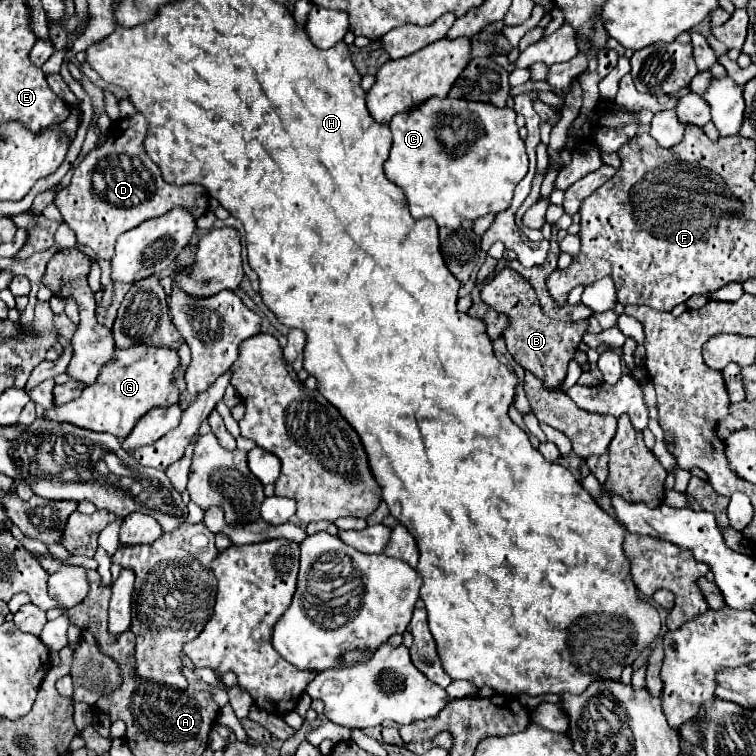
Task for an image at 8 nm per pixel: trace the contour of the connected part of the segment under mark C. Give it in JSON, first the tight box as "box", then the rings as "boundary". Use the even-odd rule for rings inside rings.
{"box":[383,97,527,229],"boundary":[[[431,97],[429,101],[425,101],[423,105],[409,109],[409,111],[401,111],[397,113],[391,123],[391,133],[393,133],[393,145],[391,145],[391,153],[387,157],[387,161],[383,163],[385,167],[385,175],[403,189],[407,201],[409,201],[409,211],[415,219],[435,219],[439,227],[447,227],[447,229],[459,229],[461,223],[465,219],[479,219],[487,213],[499,213],[505,211],[511,205],[513,199],[513,191],[517,187],[517,183],[525,177],[527,173],[527,153],[525,153],[525,141],[519,137],[519,129],[515,123],[515,111],[509,107],[495,107],[495,105],[487,105],[481,101],[465,101],[465,99],[453,99],[453,97]],[[441,107],[451,107],[451,115],[465,115],[465,113],[473,113],[475,115],[475,123],[483,129],[483,135],[477,137],[467,151],[457,157],[457,155],[449,155],[443,147],[443,143],[437,137],[437,129],[439,129],[439,117],[441,117]]]}

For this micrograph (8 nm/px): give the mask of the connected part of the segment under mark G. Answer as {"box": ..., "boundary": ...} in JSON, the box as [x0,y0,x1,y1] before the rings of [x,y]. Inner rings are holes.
{"box":[45,345,181,437],"boundary":[[[133,345],[129,349],[117,349],[115,359],[109,361],[97,381],[89,385],[79,399],[69,401],[57,409],[45,411],[47,419],[67,421],[93,431],[107,431],[115,437],[127,437],[137,421],[157,405],[179,403],[181,391],[173,383],[173,373],[181,367],[179,353],[165,347]]]}

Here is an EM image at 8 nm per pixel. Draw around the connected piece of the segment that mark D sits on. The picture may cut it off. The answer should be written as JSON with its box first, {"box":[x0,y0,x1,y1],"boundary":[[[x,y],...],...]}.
{"box":[55,113,209,259],"boundary":[[[139,113],[115,121],[103,145],[85,155],[73,173],[71,185],[55,197],[55,205],[65,223],[75,231],[77,243],[91,247],[101,259],[113,257],[115,241],[121,233],[177,205],[183,205],[195,217],[201,217],[209,209],[209,195],[201,185],[169,185],[163,181],[159,167],[143,151],[145,133],[147,121]]]}

